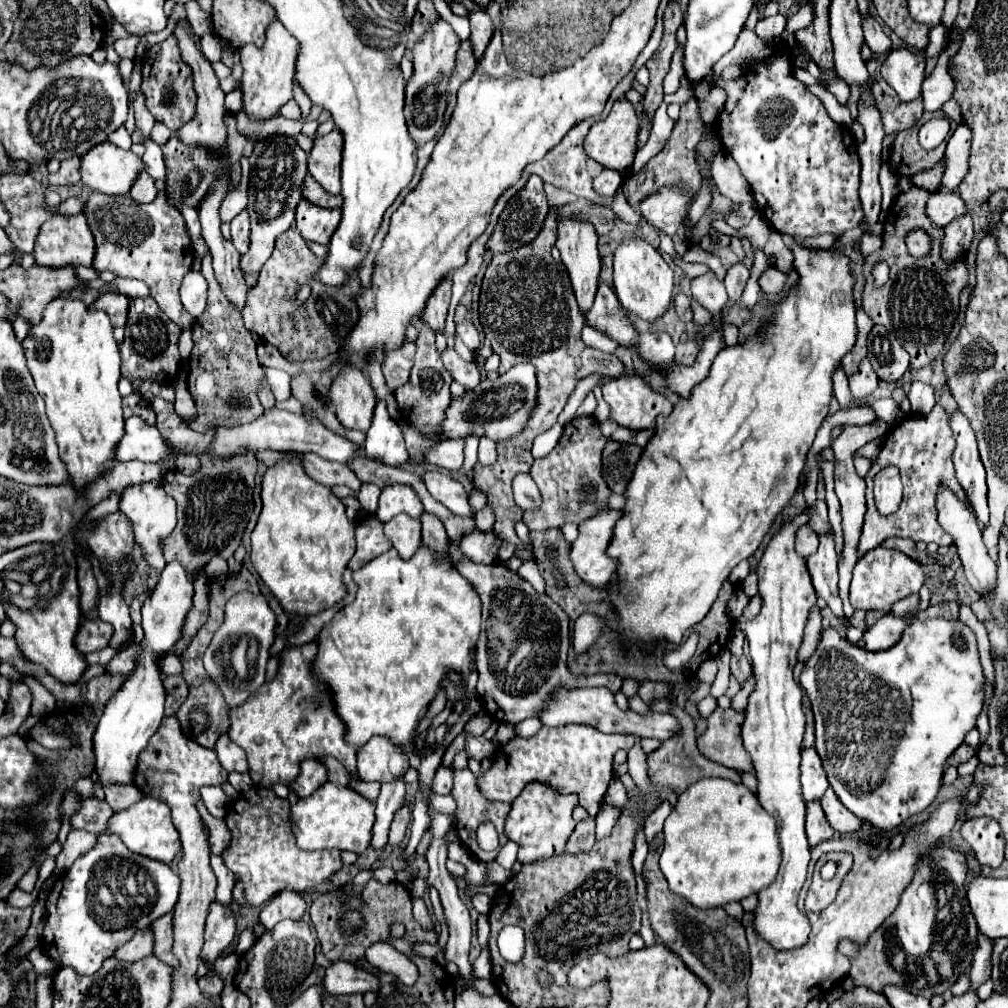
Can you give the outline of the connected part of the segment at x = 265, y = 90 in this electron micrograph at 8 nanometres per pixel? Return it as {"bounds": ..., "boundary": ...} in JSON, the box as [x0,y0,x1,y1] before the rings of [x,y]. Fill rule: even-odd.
{"bounds":[239,18,297,120],"boundary":[[[275,18],[265,32],[263,48],[257,48],[255,44],[247,44],[245,48],[239,50],[239,54],[245,70],[241,78],[241,90],[245,94],[243,112],[247,112],[247,116],[257,120],[275,116],[279,108],[293,98],[291,88],[293,88],[295,62],[297,62],[297,38],[291,36],[291,32]]]}

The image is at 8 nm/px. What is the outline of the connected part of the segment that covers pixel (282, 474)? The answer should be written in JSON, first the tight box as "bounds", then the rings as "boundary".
{"bounds":[251,462,355,620],"boundary":[[[279,462],[277,468],[267,468],[263,476],[263,510],[257,520],[255,530],[251,532],[251,564],[275,594],[289,620],[307,618],[319,614],[325,608],[335,606],[347,594],[343,584],[343,572],[347,562],[355,552],[355,526],[345,514],[345,506],[337,496],[331,494],[327,486],[311,480],[299,462]]]}

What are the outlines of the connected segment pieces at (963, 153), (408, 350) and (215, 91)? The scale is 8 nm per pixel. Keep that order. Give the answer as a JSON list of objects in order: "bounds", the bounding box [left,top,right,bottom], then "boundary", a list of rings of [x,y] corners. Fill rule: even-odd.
[{"bounds":[941,124,971,190],"boundary":[[[961,124],[954,131],[953,136],[947,142],[947,170],[943,174],[941,186],[947,186],[949,190],[955,190],[959,182],[963,180],[967,172],[967,156],[969,156],[969,144],[971,144],[971,130]]]},{"bounds":[383,340,415,392],"boundary":[[[405,340],[401,348],[383,352],[383,374],[387,380],[387,388],[391,392],[409,380],[413,356],[415,356],[415,342],[411,340]]]},{"bounds":[173,18,227,152],"boundary":[[[185,18],[179,20],[179,24],[173,30],[173,34],[179,40],[179,46],[181,46],[181,52],[183,52],[183,60],[193,68],[193,80],[195,80],[195,90],[197,90],[199,100],[197,100],[197,114],[195,114],[195,118],[189,124],[185,124],[181,130],[177,130],[177,136],[185,144],[189,144],[189,146],[207,146],[211,150],[221,152],[225,148],[225,142],[227,142],[227,130],[223,126],[223,116],[225,116],[223,98],[225,98],[225,94],[219,88],[219,80],[217,80],[211,64],[199,54],[199,50],[193,44],[193,40],[189,38],[189,26],[185,26],[185,24],[187,24]]]}]

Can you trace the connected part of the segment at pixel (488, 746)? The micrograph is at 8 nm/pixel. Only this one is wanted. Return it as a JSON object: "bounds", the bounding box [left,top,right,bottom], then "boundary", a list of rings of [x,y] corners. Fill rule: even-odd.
{"bounds":[465,736,495,762],"boundary":[[[465,736],[465,752],[469,758],[481,762],[483,758],[491,756],[491,752],[495,750],[495,746],[491,742],[487,742],[485,738],[475,738],[475,736]]]}

